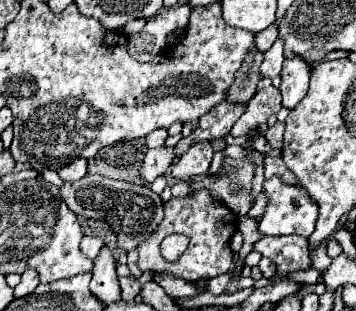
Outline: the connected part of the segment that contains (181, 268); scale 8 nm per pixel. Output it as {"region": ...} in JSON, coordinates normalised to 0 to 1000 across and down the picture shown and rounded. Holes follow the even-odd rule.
{"region":[[[553,611],[537,617],[520,637],[480,637],[475,650],[463,650],[463,701],[447,720],[441,746],[424,752],[396,791],[390,791],[390,868],[402,875],[435,875],[435,881],[480,881],[497,894],[520,894],[542,913],[559,907],[581,907],[604,887],[638,881],[654,842],[654,804],[643,791],[654,752],[666,746],[666,695],[654,688],[654,675],[643,675],[643,662],[632,662],[626,650],[610,650],[610,637],[598,637],[587,624],[587,611]],[[469,752],[520,752],[531,759],[531,791],[514,810],[514,823],[492,842],[475,849],[463,842],[463,830],[447,810],[447,785]]]}

